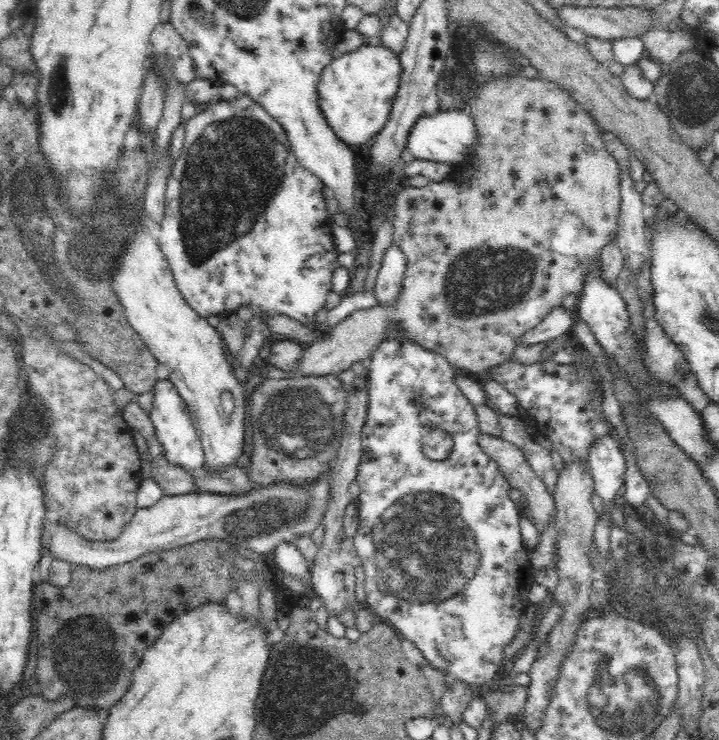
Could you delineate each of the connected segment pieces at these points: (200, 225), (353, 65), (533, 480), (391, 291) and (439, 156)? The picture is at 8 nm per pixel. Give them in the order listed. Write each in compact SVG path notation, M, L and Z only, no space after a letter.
M238 94L229 101L216 99L209 105L199 108L198 113L187 120L185 125L185 136L180 156L173 164L165 192L165 215L161 222L161 233L159 245L165 254L170 265L176 286L182 293L188 306L196 311L200 317L207 319L212 315L228 312L236 312L240 307L250 305L254 311L254 316L248 322L250 336L247 337L244 347L236 354L236 359L241 362L244 369L249 370L253 365L253 360L259 354L260 348L267 342L273 340L275 335L269 331L267 317L274 317L282 314L288 316L302 324L314 322L316 313L325 306L328 293L332 290L332 272L340 266L338 262L339 253L336 252L336 245L332 236L332 217L326 209L326 198L324 198L324 183L316 175L304 169L288 145L286 131L272 115L268 114L264 107L260 106L252 97L246 94Z
M362 45L358 49L337 54L332 62L324 67L317 84L320 110L326 116L330 128L342 142L354 148L354 144L366 144L372 136L378 134L388 121L389 114L399 89L402 72L399 54L394 54L385 46Z
M479 432L478 437L479 446L484 454L499 466L501 473L506 477L511 488L518 488L520 490L525 510L531 522L537 527L537 530L544 530L548 526L548 522L555 518L555 502L545 482L539 478L534 469L528 464L520 448L503 440L502 436L490 436L489 434Z
M392 244L384 253L373 289L378 305L386 307L399 300L406 267L407 260L401 248Z
M450 108L433 116L424 114L418 118L408 134L407 147L415 158L444 162L452 166L458 162L470 163L470 154L474 155L476 142L476 126L468 109Z

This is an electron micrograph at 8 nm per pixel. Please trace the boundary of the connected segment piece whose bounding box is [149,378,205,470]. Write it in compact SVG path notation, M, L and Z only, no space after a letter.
M168 378L166 380L158 379L153 390L153 408L149 417L154 425L156 439L164 446L165 458L171 464L176 464L186 470L203 467L205 455L200 437L190 420L189 408L175 385Z

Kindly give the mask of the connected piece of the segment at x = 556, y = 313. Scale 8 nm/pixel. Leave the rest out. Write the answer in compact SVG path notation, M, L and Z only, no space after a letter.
M562 306L554 308L544 319L520 338L520 345L532 346L555 340L564 334L572 334L577 321L574 309Z

